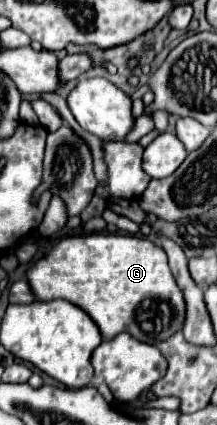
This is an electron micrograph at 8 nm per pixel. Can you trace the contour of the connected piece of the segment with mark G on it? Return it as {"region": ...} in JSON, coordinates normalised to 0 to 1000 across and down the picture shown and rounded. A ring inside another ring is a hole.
{"region":[[[498,544],[309,553],[120,638],[120,656],[166,704],[184,708],[304,704],[350,722],[369,722],[378,732],[396,732],[415,751],[452,765],[479,798],[507,798],[581,779],[654,807],[719,812],[728,802],[793,793],[802,779],[839,774],[857,736],[848,699],[774,633],[765,595],[747,581],[710,576],[691,562],[645,553]]]}

